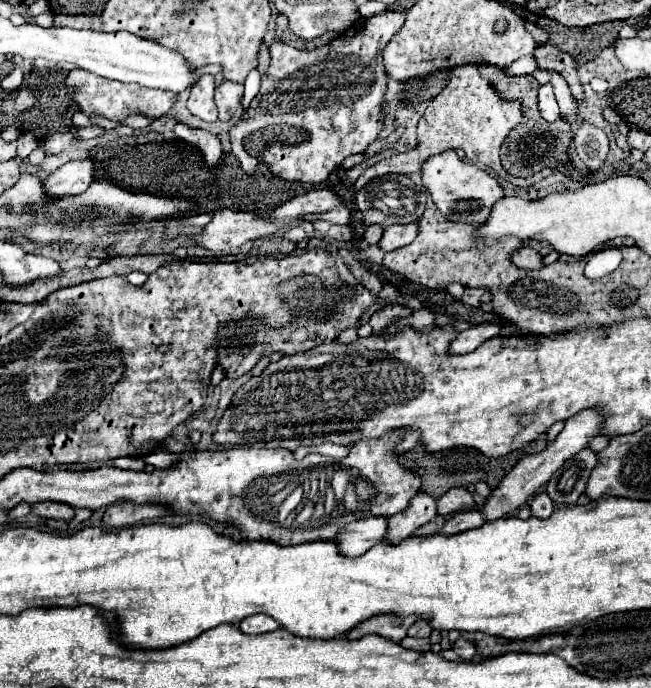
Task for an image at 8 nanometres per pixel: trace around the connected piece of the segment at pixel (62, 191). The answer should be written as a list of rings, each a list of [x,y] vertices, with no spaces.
[[[91,158],[85,160],[71,160],[59,166],[55,172],[49,174],[45,180],[45,190],[49,196],[67,196],[67,194],[81,194],[93,182],[93,166]]]

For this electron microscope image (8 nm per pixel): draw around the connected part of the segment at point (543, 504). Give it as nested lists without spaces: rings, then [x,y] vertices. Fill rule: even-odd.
[[[539,492],[539,494],[531,500],[529,506],[531,506],[531,514],[537,516],[537,518],[549,518],[551,512],[553,512],[553,508],[555,508],[555,504],[553,504],[553,500],[549,498],[547,492]]]

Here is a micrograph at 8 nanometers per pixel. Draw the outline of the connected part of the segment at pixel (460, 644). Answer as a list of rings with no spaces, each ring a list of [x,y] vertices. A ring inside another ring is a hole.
[[[457,638],[457,642],[453,642],[451,648],[453,648],[463,660],[473,660],[473,656],[477,654],[475,644],[469,642],[469,640],[465,640],[465,638]]]

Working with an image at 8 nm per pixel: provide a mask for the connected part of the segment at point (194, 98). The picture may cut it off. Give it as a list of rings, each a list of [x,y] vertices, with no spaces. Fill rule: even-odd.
[[[211,74],[201,76],[191,88],[189,112],[199,116],[205,122],[215,122],[217,120],[217,106],[213,102],[213,90],[215,90],[215,82],[213,82]]]

